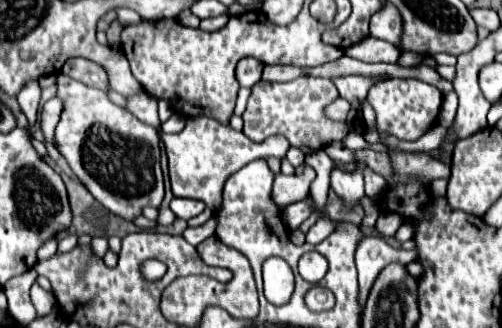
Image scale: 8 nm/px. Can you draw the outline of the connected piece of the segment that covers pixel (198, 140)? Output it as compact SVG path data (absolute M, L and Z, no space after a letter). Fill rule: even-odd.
M208 116L188 118L186 128L180 134L160 132L160 140L164 142L164 148L168 154L168 170L170 170L170 182L172 182L174 196L202 200L212 210L220 208L222 188L232 172L240 170L244 164L256 158L266 158L266 156L282 158L290 148L290 142L282 134L270 136L258 144L258 142L248 140L242 132L236 132L230 126L224 126Z

